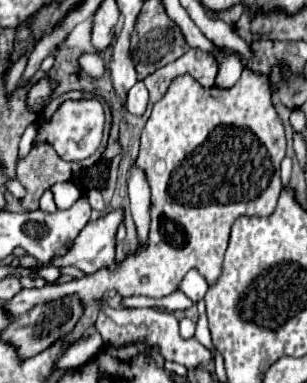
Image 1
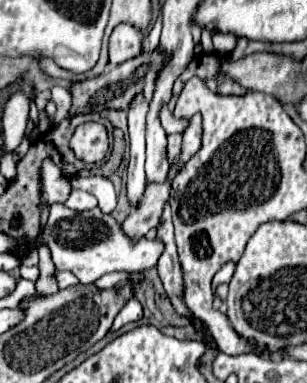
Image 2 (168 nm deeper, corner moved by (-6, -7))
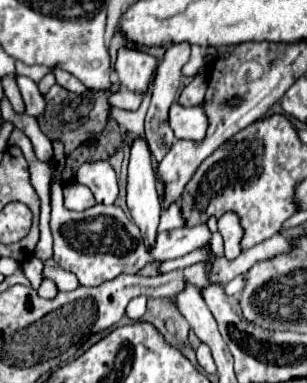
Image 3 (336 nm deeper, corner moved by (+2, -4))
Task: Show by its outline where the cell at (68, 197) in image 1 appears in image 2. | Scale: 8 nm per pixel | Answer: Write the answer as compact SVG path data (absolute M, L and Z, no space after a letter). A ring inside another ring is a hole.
M72 189L72 193L68 195L64 205L74 211L86 211L86 209L94 209L98 203L96 203L94 195L88 195L86 191L80 191L80 189Z

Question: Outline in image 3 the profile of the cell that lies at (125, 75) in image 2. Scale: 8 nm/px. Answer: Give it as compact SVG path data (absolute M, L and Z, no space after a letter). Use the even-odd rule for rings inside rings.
M54 84L46 98L46 114L40 118L40 128L50 140L62 140L66 154L76 150L86 138L100 134L106 126L106 120L110 118L110 90L86 90L84 94L72 94L64 92L62 86Z

